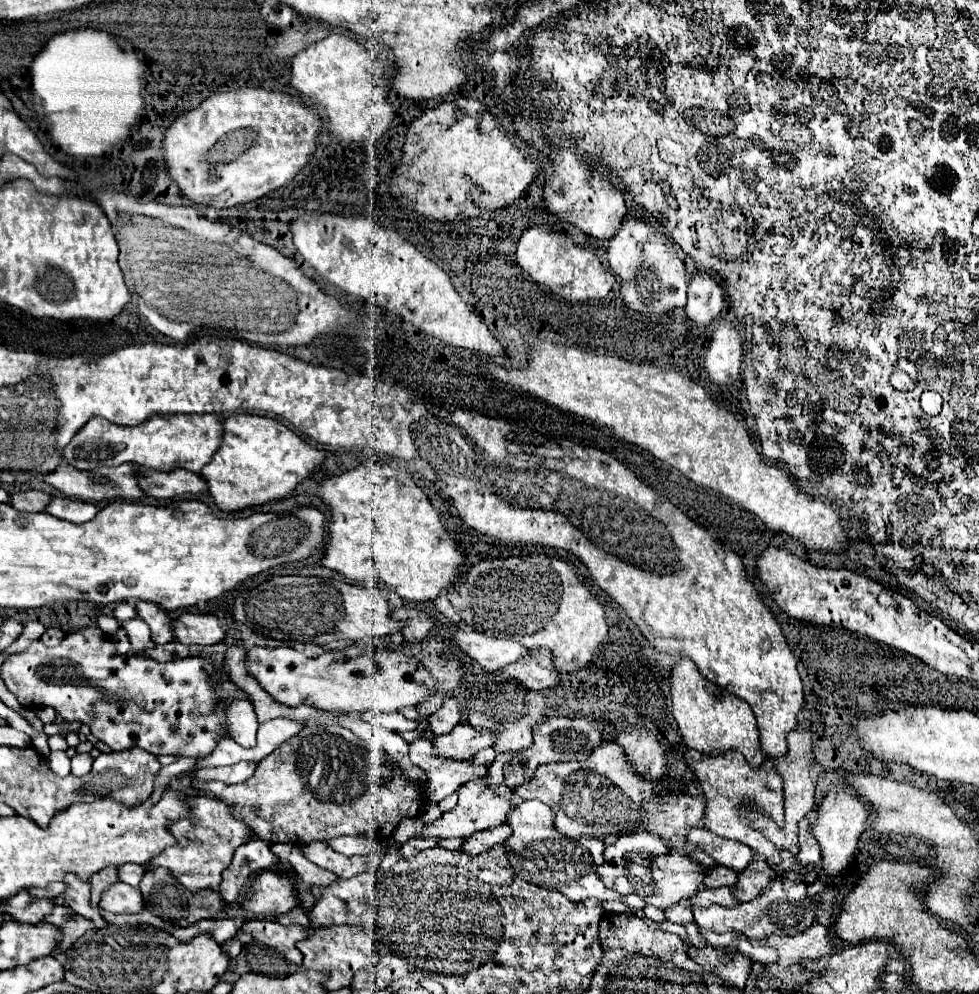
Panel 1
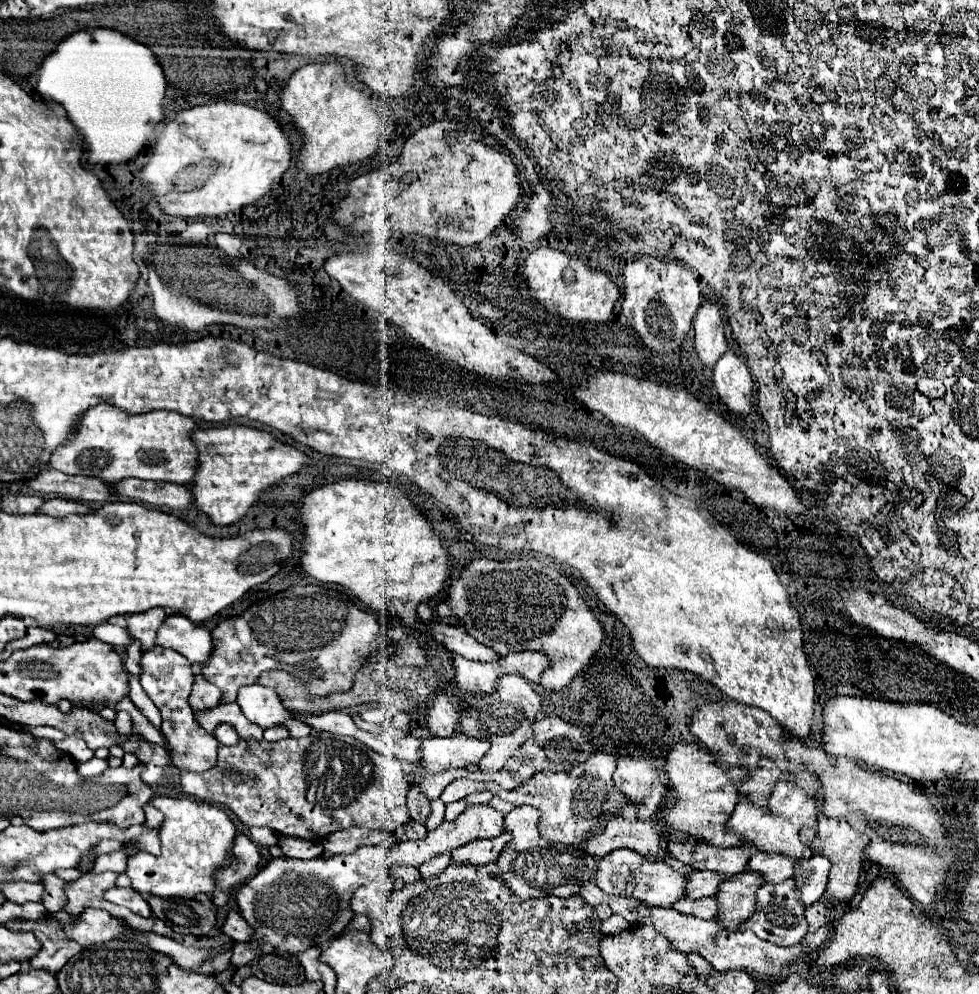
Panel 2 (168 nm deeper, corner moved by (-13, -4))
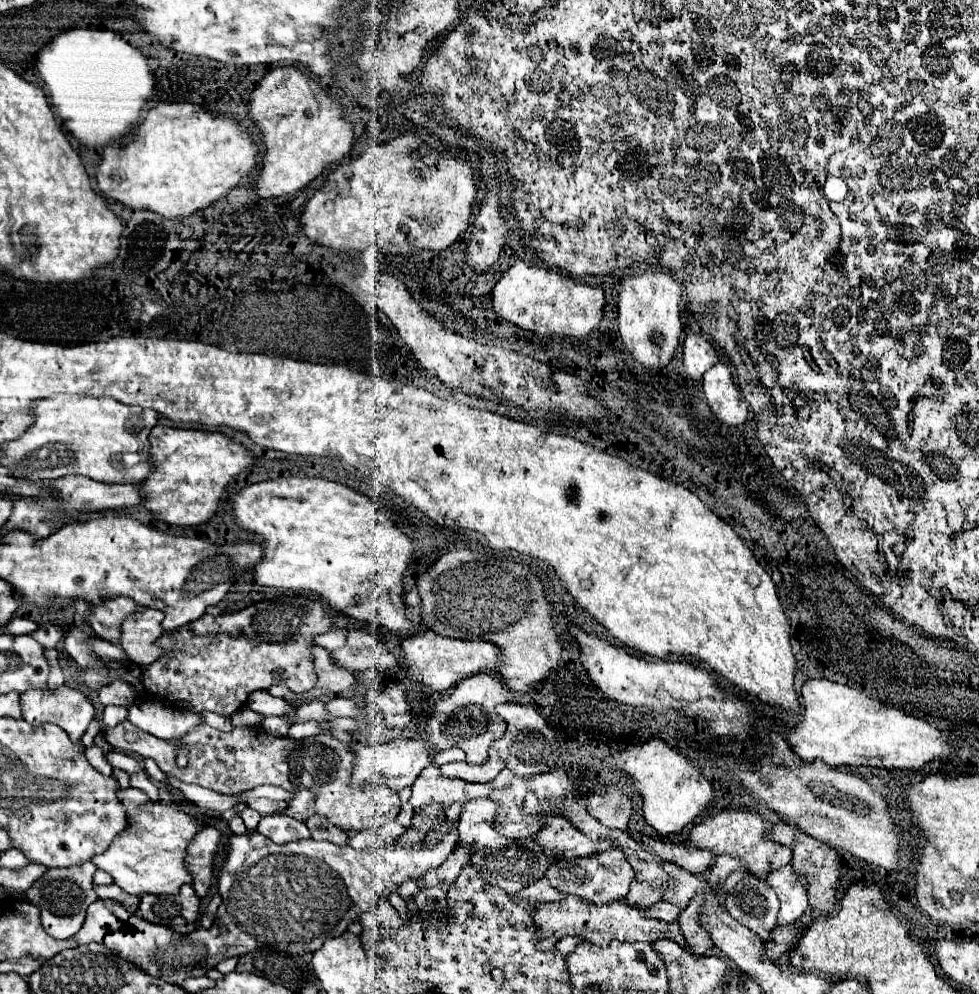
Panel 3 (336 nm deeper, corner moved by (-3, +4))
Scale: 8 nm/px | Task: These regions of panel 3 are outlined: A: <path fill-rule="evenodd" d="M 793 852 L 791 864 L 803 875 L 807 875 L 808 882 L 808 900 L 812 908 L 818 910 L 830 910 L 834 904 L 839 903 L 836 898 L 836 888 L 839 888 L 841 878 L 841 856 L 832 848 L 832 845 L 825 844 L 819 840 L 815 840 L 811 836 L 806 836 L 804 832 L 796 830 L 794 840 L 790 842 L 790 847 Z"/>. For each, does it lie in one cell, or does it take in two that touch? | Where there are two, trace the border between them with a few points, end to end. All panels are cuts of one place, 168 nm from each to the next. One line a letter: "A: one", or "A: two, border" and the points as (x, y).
A: one

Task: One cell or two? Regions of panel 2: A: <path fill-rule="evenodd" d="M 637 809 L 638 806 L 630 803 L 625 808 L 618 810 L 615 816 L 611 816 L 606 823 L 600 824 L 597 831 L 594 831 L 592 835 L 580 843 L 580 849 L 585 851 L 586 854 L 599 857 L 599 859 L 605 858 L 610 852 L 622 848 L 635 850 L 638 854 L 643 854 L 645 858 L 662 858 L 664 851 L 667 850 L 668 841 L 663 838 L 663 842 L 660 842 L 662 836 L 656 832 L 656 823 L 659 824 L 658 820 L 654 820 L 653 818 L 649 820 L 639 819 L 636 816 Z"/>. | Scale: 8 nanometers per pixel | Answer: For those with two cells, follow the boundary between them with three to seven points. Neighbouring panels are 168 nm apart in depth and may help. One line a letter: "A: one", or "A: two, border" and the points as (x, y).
A: one

